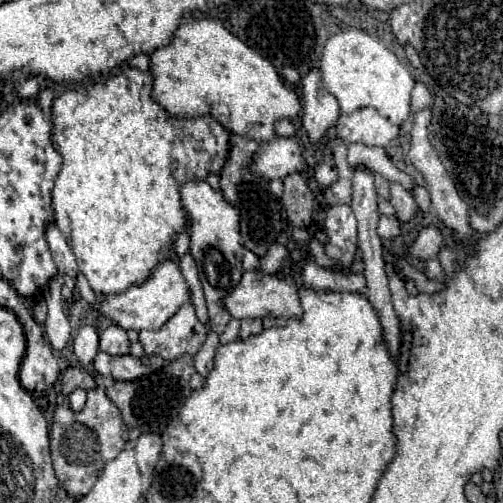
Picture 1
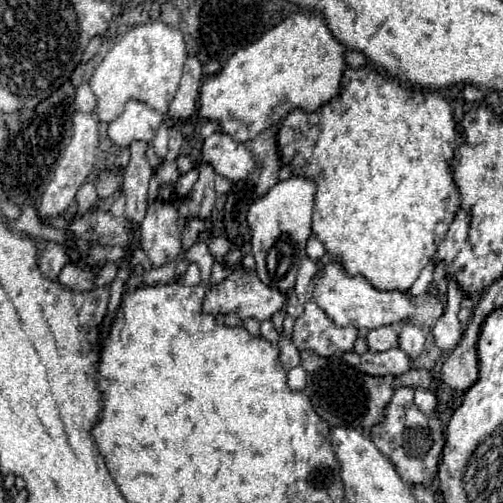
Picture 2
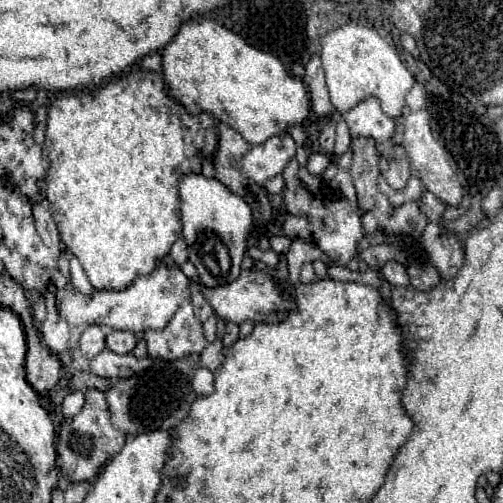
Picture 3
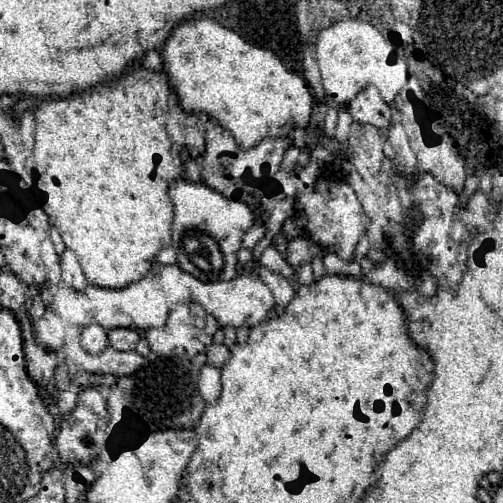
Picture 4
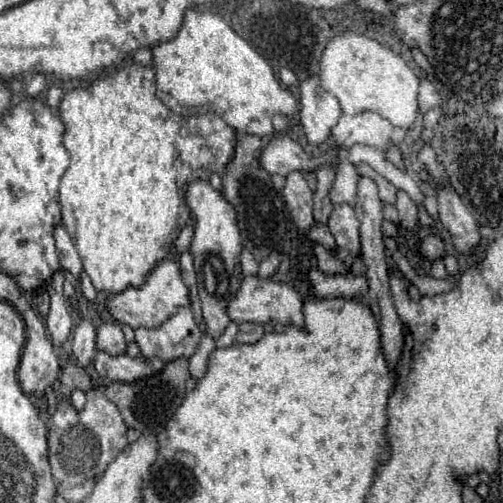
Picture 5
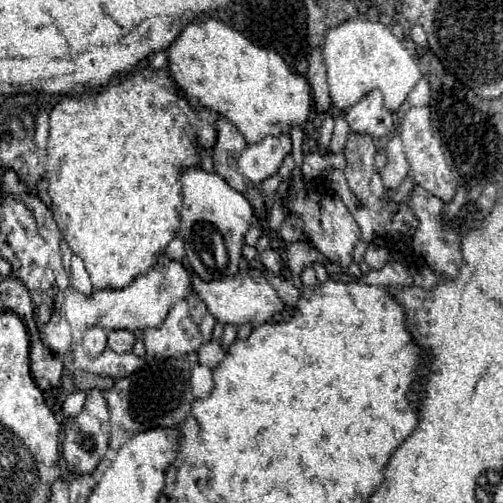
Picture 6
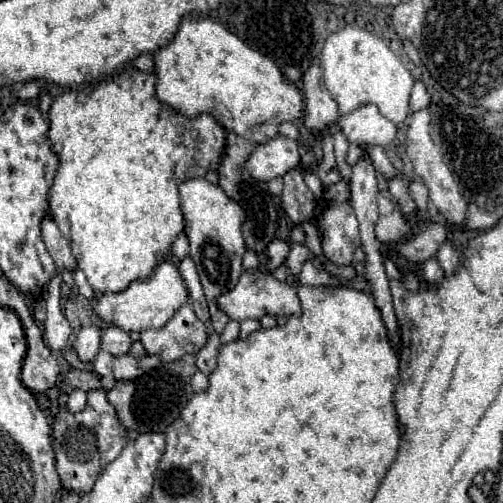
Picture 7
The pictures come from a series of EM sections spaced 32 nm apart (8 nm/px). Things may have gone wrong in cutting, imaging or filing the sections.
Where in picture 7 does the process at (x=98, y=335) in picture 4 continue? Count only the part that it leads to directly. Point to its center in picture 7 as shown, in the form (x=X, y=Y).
(x=88, y=340)

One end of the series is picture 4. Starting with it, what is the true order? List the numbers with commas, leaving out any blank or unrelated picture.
4, 6, 3, 2, 7, 1, 5

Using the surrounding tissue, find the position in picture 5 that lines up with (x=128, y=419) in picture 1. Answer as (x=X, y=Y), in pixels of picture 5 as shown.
(x=127, y=421)

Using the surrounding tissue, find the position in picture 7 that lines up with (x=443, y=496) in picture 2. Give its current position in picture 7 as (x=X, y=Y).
(x=53, y=498)

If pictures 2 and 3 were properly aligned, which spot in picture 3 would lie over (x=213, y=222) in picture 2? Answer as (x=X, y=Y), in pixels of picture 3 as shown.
(x=284, y=222)

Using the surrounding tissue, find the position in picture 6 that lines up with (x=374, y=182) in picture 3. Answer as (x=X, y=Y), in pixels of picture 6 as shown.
(x=367, y=183)

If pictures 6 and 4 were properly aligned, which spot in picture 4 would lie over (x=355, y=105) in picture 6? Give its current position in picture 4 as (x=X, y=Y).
(x=353, y=101)

